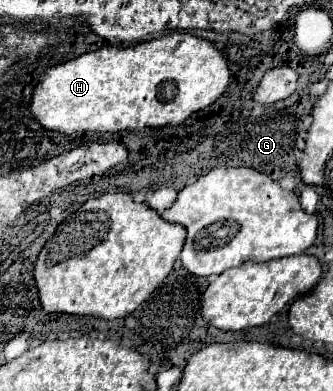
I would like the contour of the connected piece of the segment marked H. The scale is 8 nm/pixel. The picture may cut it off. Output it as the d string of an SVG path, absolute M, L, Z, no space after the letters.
M176 32L132 46L102 46L94 52L82 54L46 70L32 96L32 114L44 128L62 134L176 126L182 124L190 114L216 102L230 86L230 78L232 72L228 56L218 50L214 42L188 32Z

